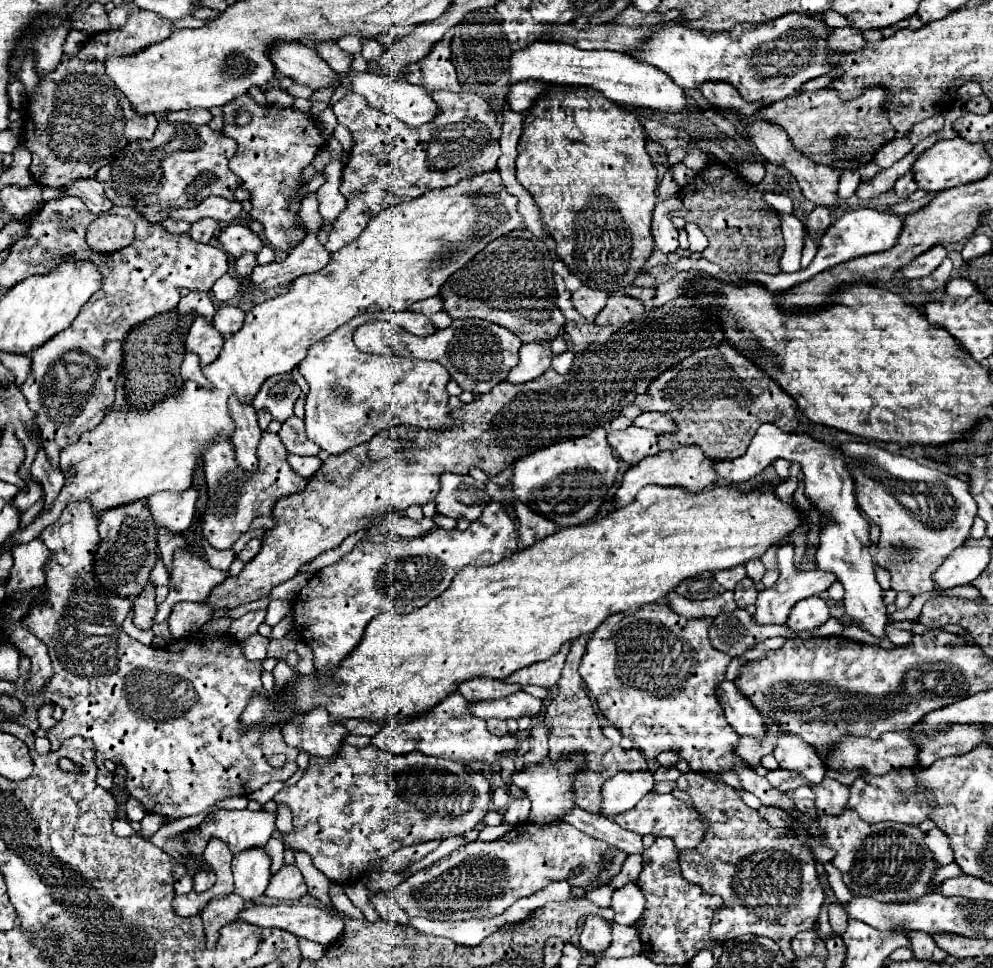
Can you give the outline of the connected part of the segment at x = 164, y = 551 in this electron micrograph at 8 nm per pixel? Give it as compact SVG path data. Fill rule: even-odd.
M158 533L158 547L160 547L160 557L164 557L166 567L170 569L170 561L172 561L172 553L184 545L184 537L178 535L174 537L172 533Z

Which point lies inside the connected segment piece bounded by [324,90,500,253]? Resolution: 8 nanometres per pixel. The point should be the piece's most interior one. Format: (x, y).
(463, 140)

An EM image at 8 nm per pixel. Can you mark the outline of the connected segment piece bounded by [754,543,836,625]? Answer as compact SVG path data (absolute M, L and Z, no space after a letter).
M782 543L782 545L778 547L778 553L776 553L780 577L778 577L778 581L774 583L774 587L764 589L764 591L758 593L758 599L756 599L756 615L754 615L754 621L756 621L756 623L776 623L776 625L784 625L784 621L788 619L790 609L792 609L798 601L802 601L802 599L806 599L806 597L812 597L812 595L818 595L818 593L822 593L822 591L828 591L830 585L836 581L836 575L830 573L830 571L824 571L824 569L812 569L812 571L798 571L798 569L794 569L792 557L794 557L794 547L792 547L792 543Z

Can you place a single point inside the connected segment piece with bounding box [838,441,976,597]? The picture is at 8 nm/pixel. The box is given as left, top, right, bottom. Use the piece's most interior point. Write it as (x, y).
(929, 513)

